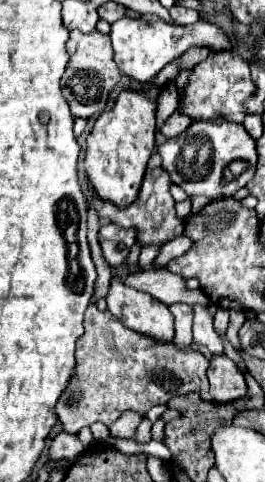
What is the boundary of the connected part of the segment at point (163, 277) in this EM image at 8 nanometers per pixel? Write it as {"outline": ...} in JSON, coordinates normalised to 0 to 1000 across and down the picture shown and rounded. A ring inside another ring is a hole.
{"outline":[[[592,558],[577,562],[532,560],[528,566],[475,575],[468,587],[517,602],[570,610],[577,618],[653,631],[653,627],[698,627],[698,631],[781,631],[789,618],[758,602],[698,602],[691,577],[638,564],[638,560]]]}

